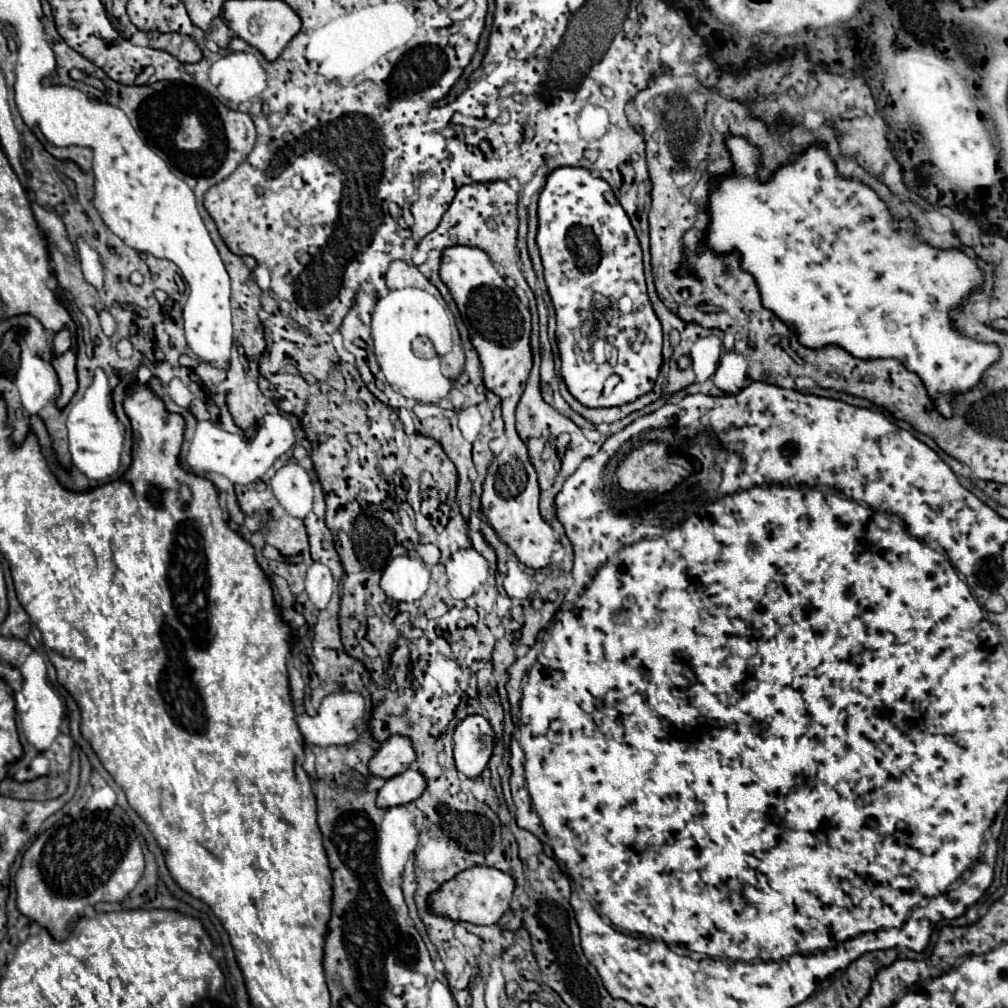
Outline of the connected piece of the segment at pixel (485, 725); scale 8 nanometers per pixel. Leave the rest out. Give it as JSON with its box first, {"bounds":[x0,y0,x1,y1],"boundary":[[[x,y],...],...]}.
{"bounds":[454,715,494,779],"boundary":[[[470,715],[454,731],[456,769],[468,779],[476,779],[488,765],[494,747],[494,731],[486,717]]]}

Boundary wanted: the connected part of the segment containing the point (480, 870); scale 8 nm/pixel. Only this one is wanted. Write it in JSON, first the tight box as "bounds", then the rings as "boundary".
{"bounds":[432,867,514,925],"boundary":[[[470,867],[444,883],[438,893],[432,895],[432,907],[436,915],[448,915],[456,921],[468,921],[474,925],[494,925],[510,909],[514,891],[514,879],[492,867]]]}

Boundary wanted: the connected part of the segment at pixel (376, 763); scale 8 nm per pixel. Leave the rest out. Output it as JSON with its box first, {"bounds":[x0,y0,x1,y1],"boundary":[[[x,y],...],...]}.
{"bounds":[368,735,416,779],"boundary":[[[392,735],[388,741],[382,743],[382,747],[370,759],[368,769],[376,777],[390,779],[398,773],[404,773],[414,761],[416,761],[416,753],[412,741],[402,735]]]}

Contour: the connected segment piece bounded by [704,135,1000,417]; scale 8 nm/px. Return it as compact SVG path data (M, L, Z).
M728 135L726 139L726 147L732 159L732 173L728 175L720 175L720 177L712 177L712 181L718 181L710 195L708 195L708 213L710 213L710 223L708 223L708 231L704 237L704 243L708 243L708 247L712 247L712 251L716 251L718 255L730 255L732 251L738 251L742 257L742 267L744 271L748 271L750 275L754 275L760 297L764 307L768 307L768 311L772 311L782 323L788 323L788 327L792 327L792 331L796 331L796 337L800 339L800 343L804 343L804 347L828 347L828 345L838 345L844 351L848 351L850 355L856 355L858 359L884 359L884 357L894 357L900 359L904 363L904 367L912 373L916 373L926 391L928 397L932 399L932 403L936 403L936 409L948 417L952 415L952 399L956 399L956 395L962 395L964 391L972 391L972 387L976 387L976 383L980 383L984 371L988 367L992 367L992 363L996 363L1000 359L1000 347L996 343L982 343L970 337L960 335L956 329L952 329L952 321L950 321L950 313L956 311L958 307L964 305L964 301L980 291L980 287L984 285L984 273L982 269L976 265L974 259L970 259L964 251L960 249L936 249L924 241L918 243L918 247L914 245L916 239L916 225L912 219L894 219L894 215L890 213L888 205L870 189L866 187L862 181L858 179L844 179L838 175L834 161L830 159L828 153L828 145L826 143L818 143L818 145L808 145L808 149L804 149L798 159L778 167L770 179L760 181L758 177L758 169L760 169L760 147L748 143L748 139L740 137L740 135Z

